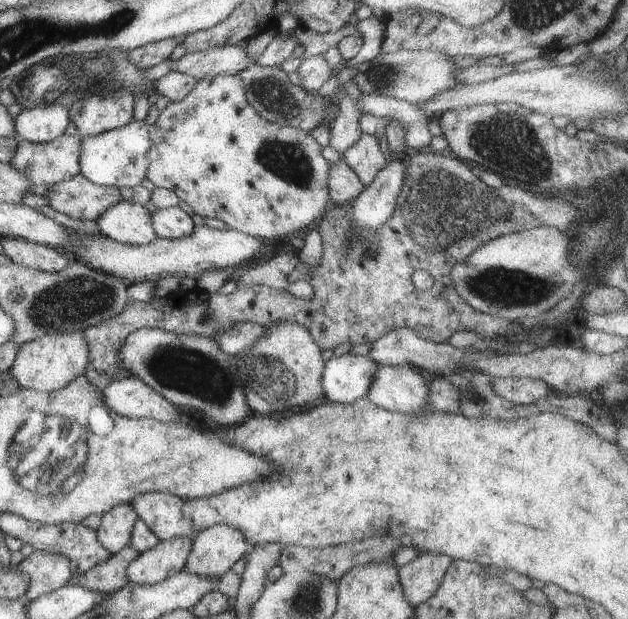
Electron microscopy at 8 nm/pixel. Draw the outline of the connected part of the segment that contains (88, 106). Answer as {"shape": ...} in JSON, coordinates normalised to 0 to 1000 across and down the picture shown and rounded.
{"shape":[[[158,145],[154,152],[135,155],[132,160],[115,166],[108,178],[111,192],[119,199],[124,216],[129,221],[153,220],[159,215],[202,202],[212,195],[212,170],[215,153],[209,145],[183,147],[174,153],[162,153]]]}

